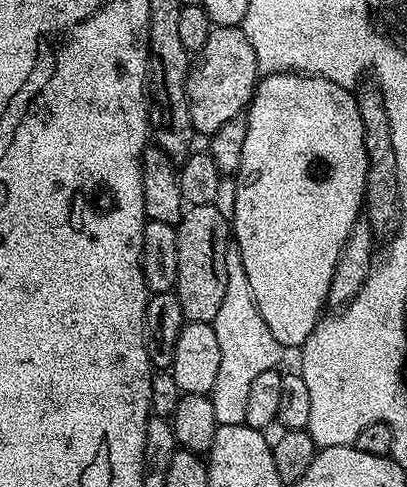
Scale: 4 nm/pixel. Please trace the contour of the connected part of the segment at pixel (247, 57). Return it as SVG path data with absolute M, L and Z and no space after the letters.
M213 26L210 37L206 37L206 45L195 56L188 72L188 104L190 105L190 121L192 128L201 136L210 137L226 121L245 114L246 108L252 101L258 82L258 68L254 53L254 45L247 39L241 26L217 27Z

